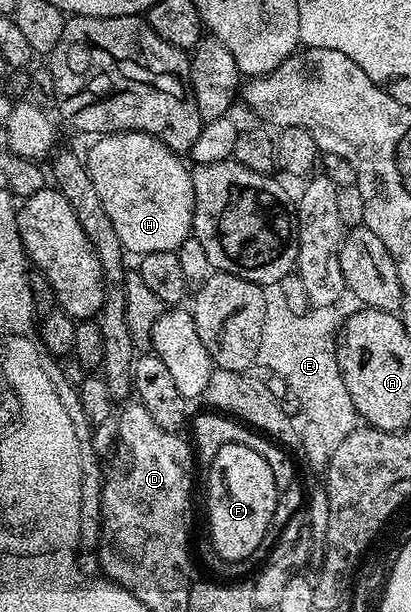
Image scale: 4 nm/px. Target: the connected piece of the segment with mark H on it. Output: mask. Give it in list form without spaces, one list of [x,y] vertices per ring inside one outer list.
[[[106,133],[94,141],[83,162],[123,249],[136,255],[176,251],[193,232],[195,191],[190,166],[146,133]]]

